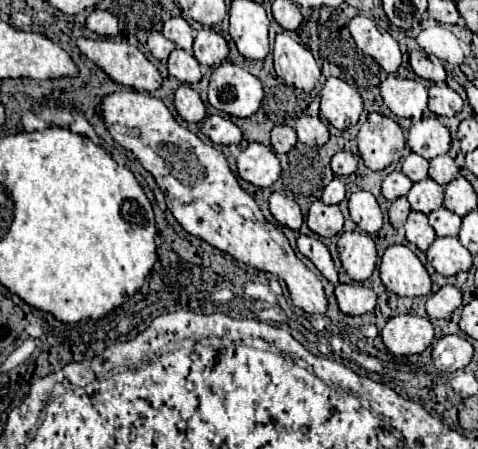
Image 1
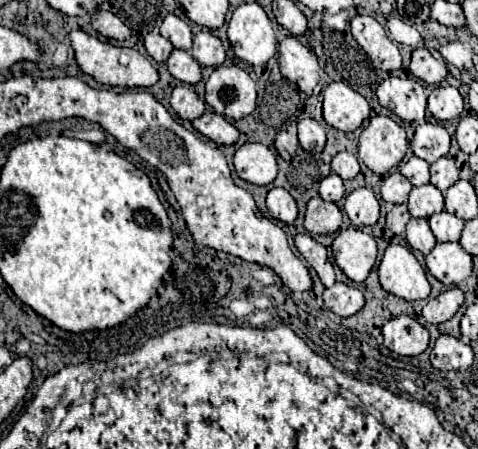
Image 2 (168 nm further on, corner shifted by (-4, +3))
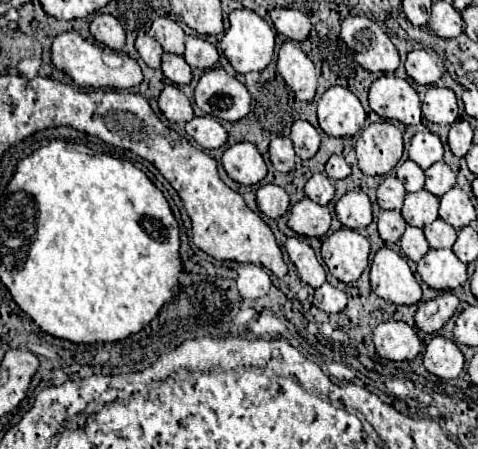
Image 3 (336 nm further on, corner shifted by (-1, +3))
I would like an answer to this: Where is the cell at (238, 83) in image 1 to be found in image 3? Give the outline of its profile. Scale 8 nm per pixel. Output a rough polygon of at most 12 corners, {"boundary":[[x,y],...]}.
{"boundary":[[223,68],[207,70],[195,104],[217,120],[251,110],[245,84]]}

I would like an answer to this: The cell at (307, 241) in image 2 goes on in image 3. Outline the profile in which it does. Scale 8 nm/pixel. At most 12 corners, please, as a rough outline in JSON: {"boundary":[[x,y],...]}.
{"boundary":[[305,240],[285,242],[291,262],[305,284],[327,282],[323,264]]}

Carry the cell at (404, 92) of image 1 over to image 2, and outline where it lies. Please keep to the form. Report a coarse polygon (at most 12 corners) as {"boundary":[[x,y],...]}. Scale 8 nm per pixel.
{"boundary":[[388,76],[376,88],[380,106],[404,122],[424,122],[418,80]]}

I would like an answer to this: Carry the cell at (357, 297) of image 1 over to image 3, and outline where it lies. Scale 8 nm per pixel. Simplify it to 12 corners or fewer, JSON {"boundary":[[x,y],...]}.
{"boundary":[[329,282],[315,290],[315,306],[337,314],[349,296]]}

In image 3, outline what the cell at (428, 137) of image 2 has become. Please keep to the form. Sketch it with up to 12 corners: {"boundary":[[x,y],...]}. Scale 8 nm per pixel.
{"boundary":[[421,130],[411,138],[409,158],[423,170],[443,160],[437,134]]}

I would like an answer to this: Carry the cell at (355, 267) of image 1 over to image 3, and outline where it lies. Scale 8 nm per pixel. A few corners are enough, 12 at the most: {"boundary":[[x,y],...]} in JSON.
{"boundary":[[357,230],[327,236],[321,258],[351,284],[367,268],[371,246]]}

